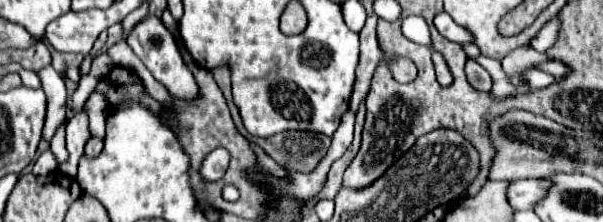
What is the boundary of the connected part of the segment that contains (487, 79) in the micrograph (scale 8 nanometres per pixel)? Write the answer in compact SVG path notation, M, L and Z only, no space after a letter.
M467 58L467 66L465 66L465 72L467 72L467 80L475 86L475 88L479 88L479 90L491 90L491 84L493 84L493 80L491 80L491 76L489 76L489 72L477 62L477 60L473 60L473 58Z

